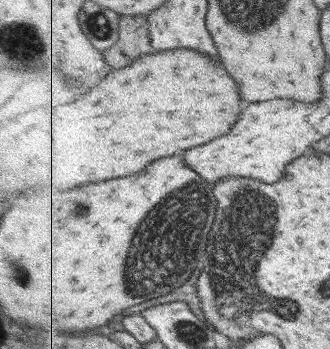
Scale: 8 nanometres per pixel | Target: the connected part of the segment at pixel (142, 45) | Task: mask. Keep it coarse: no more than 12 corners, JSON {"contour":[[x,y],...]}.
{"contour":[[121,16],[119,44],[105,56],[111,66],[129,66],[157,52],[148,16]]}

